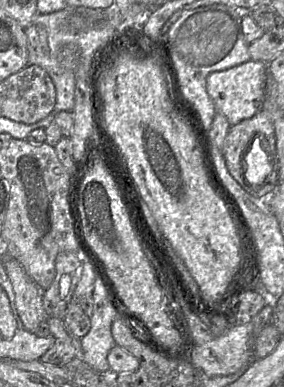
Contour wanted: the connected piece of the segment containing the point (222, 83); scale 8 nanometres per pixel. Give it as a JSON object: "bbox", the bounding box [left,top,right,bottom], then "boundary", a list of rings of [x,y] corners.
{"bbox":[206,60,268,126],"boundary":[[[248,60],[229,69],[215,71],[208,75],[206,81],[208,95],[215,105],[216,112],[222,113],[231,126],[262,111],[267,72],[268,63]]]}

